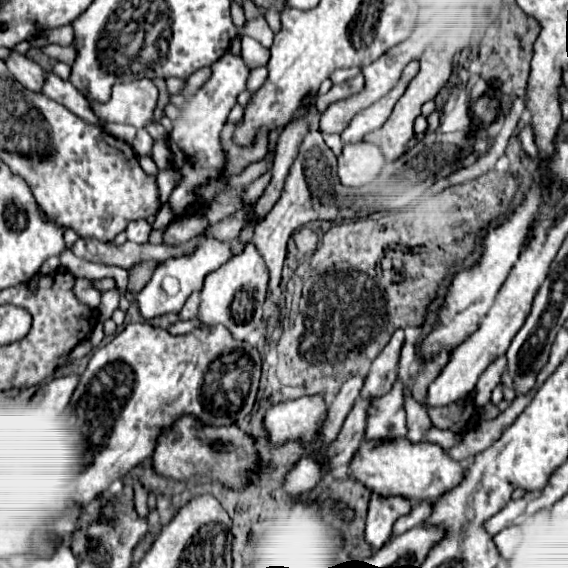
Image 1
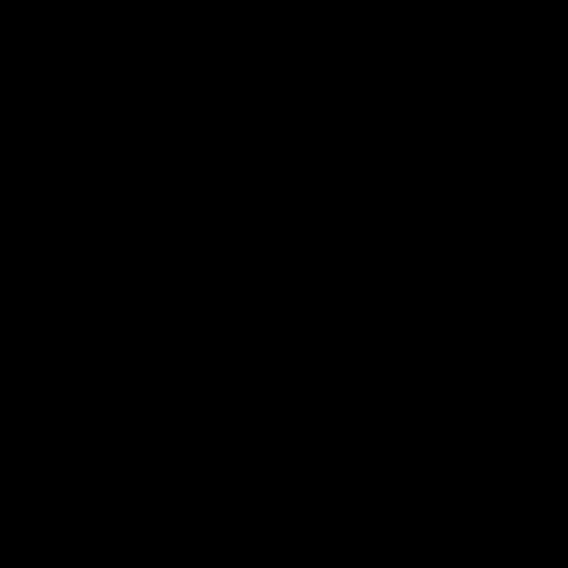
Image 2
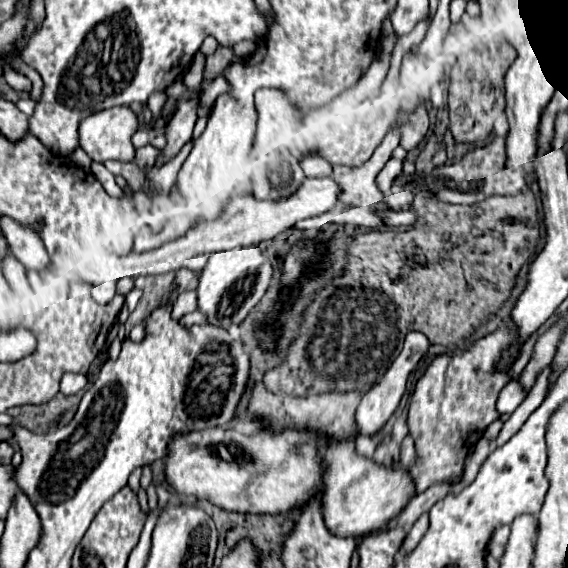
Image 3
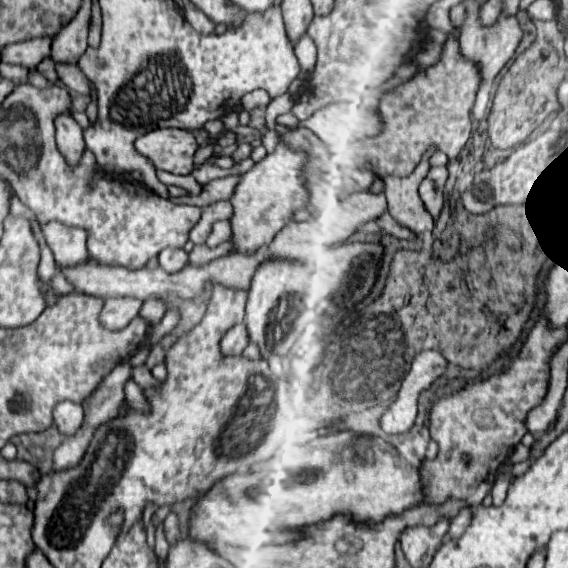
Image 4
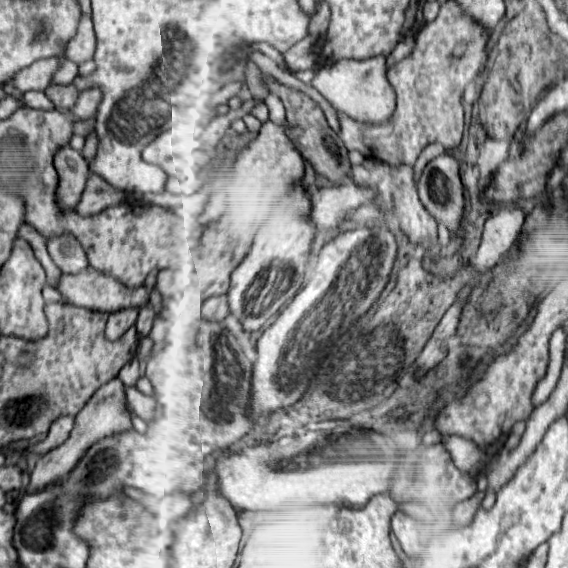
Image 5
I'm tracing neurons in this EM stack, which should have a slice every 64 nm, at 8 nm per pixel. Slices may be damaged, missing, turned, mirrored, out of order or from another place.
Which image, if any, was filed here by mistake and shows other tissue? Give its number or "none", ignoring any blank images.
none

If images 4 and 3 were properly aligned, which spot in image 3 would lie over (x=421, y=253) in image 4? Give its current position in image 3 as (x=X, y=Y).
(x=403, y=236)

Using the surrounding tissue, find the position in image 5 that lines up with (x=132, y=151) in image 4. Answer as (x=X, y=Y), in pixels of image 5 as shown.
(x=136, y=163)

